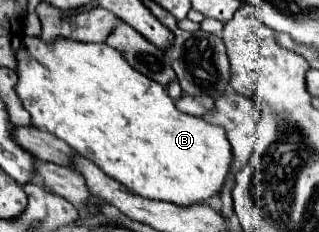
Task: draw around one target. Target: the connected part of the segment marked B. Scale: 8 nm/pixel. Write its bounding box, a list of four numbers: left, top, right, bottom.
[16,37,232,207]

